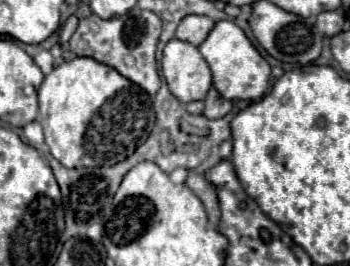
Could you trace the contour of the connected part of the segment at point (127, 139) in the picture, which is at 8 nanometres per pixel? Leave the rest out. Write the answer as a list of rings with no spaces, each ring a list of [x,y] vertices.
[[[76,57],[54,67],[52,73],[44,77],[38,89],[38,103],[40,113],[36,121],[40,121],[44,129],[46,145],[52,157],[58,159],[64,167],[102,167],[124,161],[128,155],[134,153],[138,143],[146,139],[156,119],[152,99],[142,87],[138,87],[136,91],[136,85],[130,79],[122,77],[114,67],[94,61],[92,57]]]

